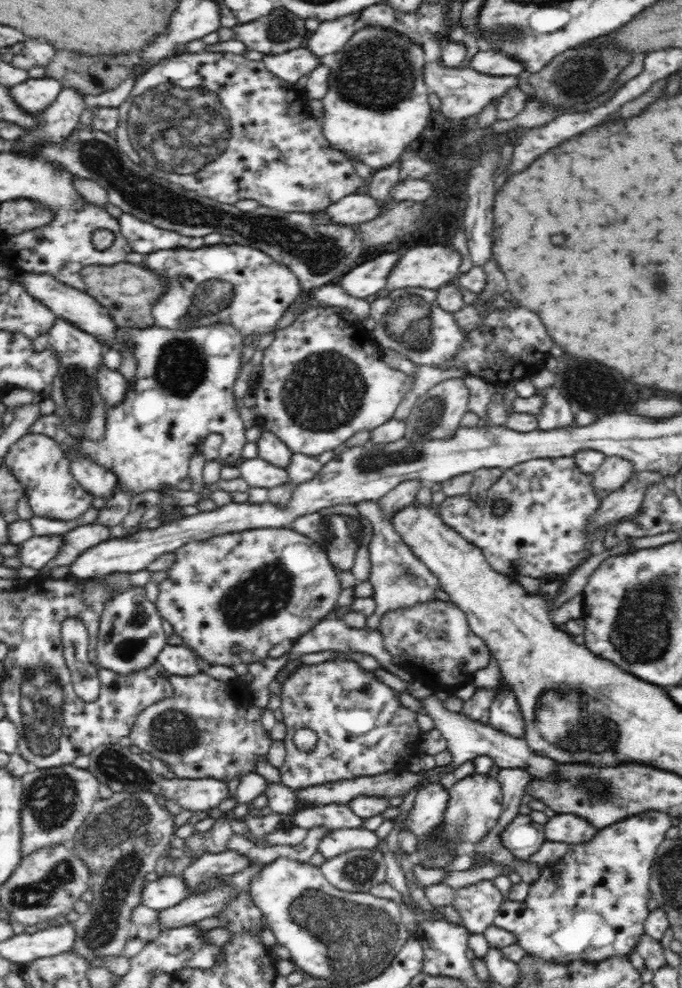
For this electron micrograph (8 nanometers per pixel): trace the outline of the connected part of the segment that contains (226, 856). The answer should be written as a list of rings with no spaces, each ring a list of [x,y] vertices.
[[[226,850],[219,853],[204,852],[201,857],[183,871],[183,879],[187,891],[192,895],[200,882],[214,878],[214,876],[233,875],[243,871],[248,865],[251,865],[253,860],[246,855],[239,854],[236,851]]]

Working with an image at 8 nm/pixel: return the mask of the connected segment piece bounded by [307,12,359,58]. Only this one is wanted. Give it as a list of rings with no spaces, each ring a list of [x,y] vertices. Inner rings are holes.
[[[359,13],[342,16],[336,20],[321,21],[320,28],[312,32],[307,41],[307,50],[319,58],[325,54],[334,54],[342,50],[355,32],[354,24]]]

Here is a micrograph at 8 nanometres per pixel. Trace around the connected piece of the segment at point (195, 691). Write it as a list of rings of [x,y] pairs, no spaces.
[[[203,671],[195,673],[192,676],[168,675],[168,677],[172,686],[172,696],[164,697],[163,700],[148,705],[145,709],[142,709],[142,712],[138,713],[136,722],[132,725],[131,731],[129,732],[131,743],[141,748],[142,752],[148,752],[153,758],[158,758],[164,764],[168,764],[170,770],[175,774],[175,777],[179,779],[216,778],[229,782],[233,778],[236,778],[236,776],[242,778],[245,774],[251,773],[252,771],[255,772],[256,761],[261,756],[268,754],[270,745],[274,740],[271,739],[270,734],[261,725],[262,710],[259,710],[253,704],[253,698],[249,695],[246,688],[236,679],[228,681],[216,680],[213,676]]]

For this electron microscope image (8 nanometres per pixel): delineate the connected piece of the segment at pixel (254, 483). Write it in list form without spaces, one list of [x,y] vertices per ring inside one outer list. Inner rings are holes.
[[[260,457],[243,459],[237,465],[241,477],[250,487],[262,487],[271,489],[273,486],[291,483],[286,469],[270,463]]]

